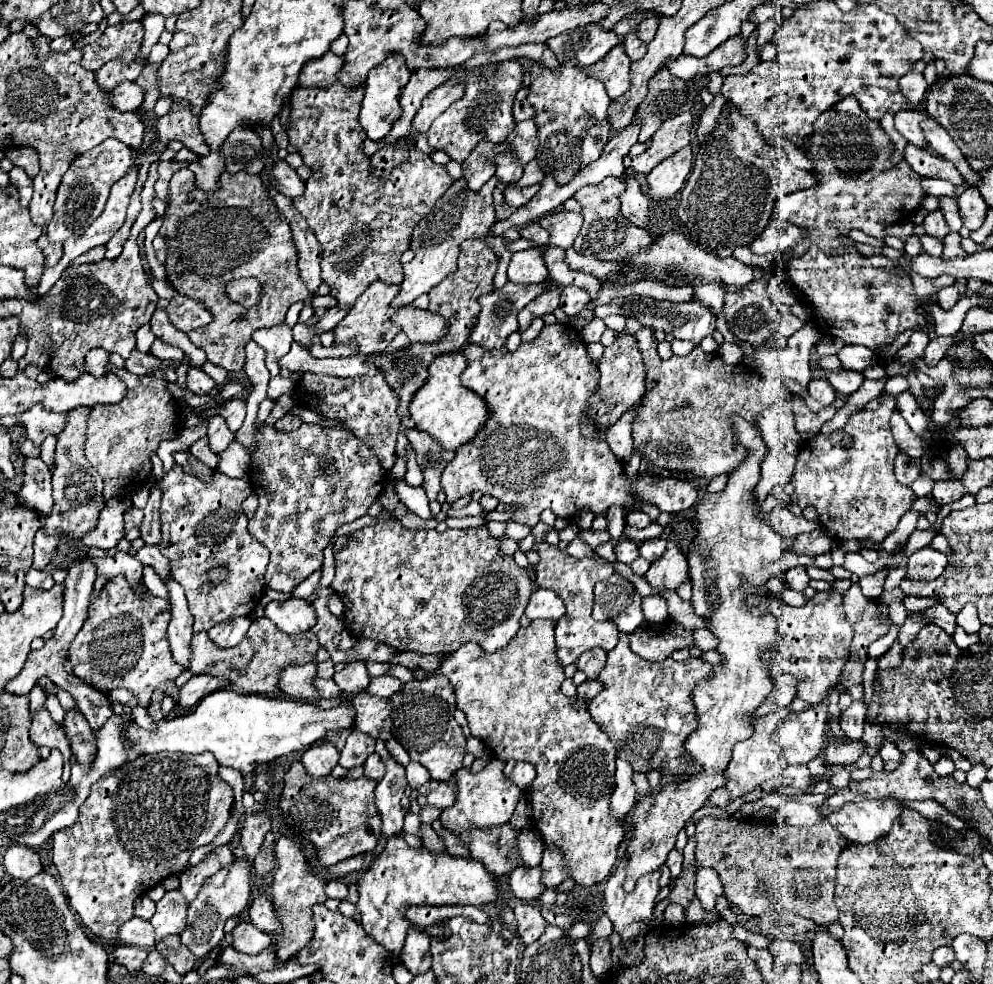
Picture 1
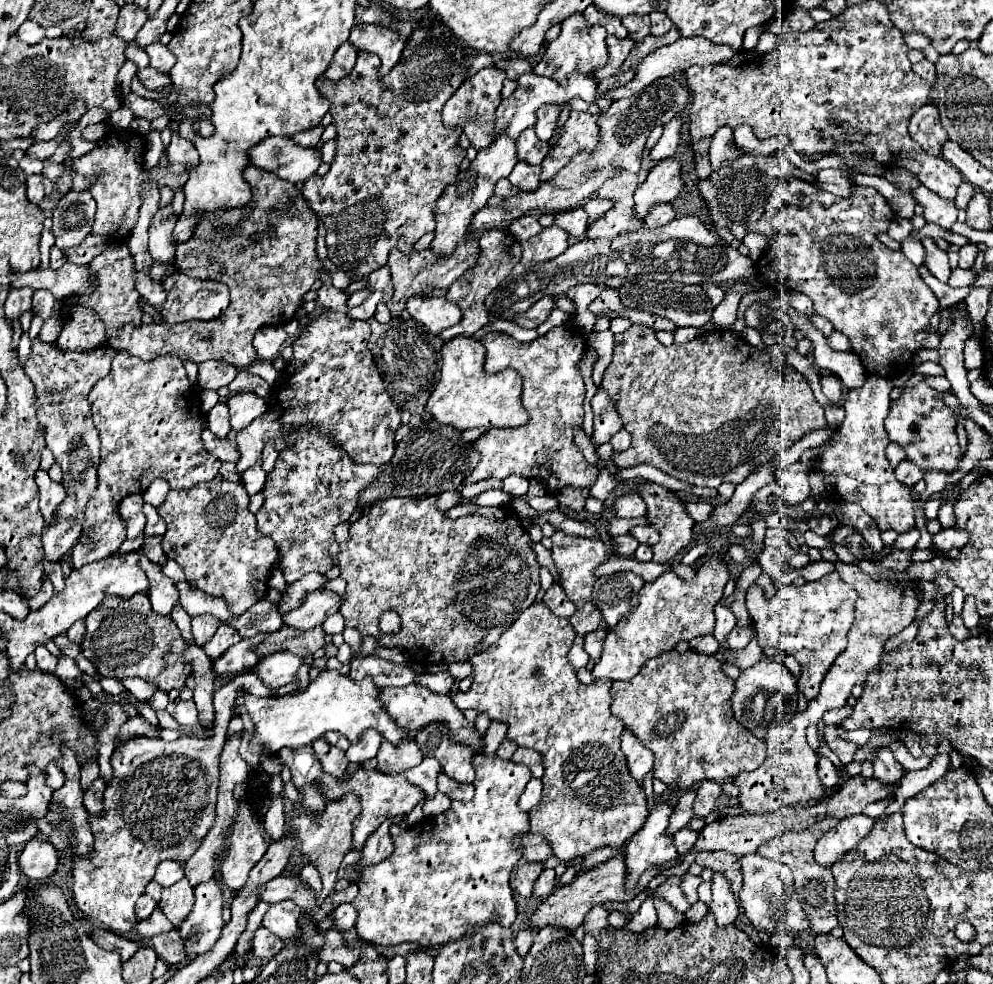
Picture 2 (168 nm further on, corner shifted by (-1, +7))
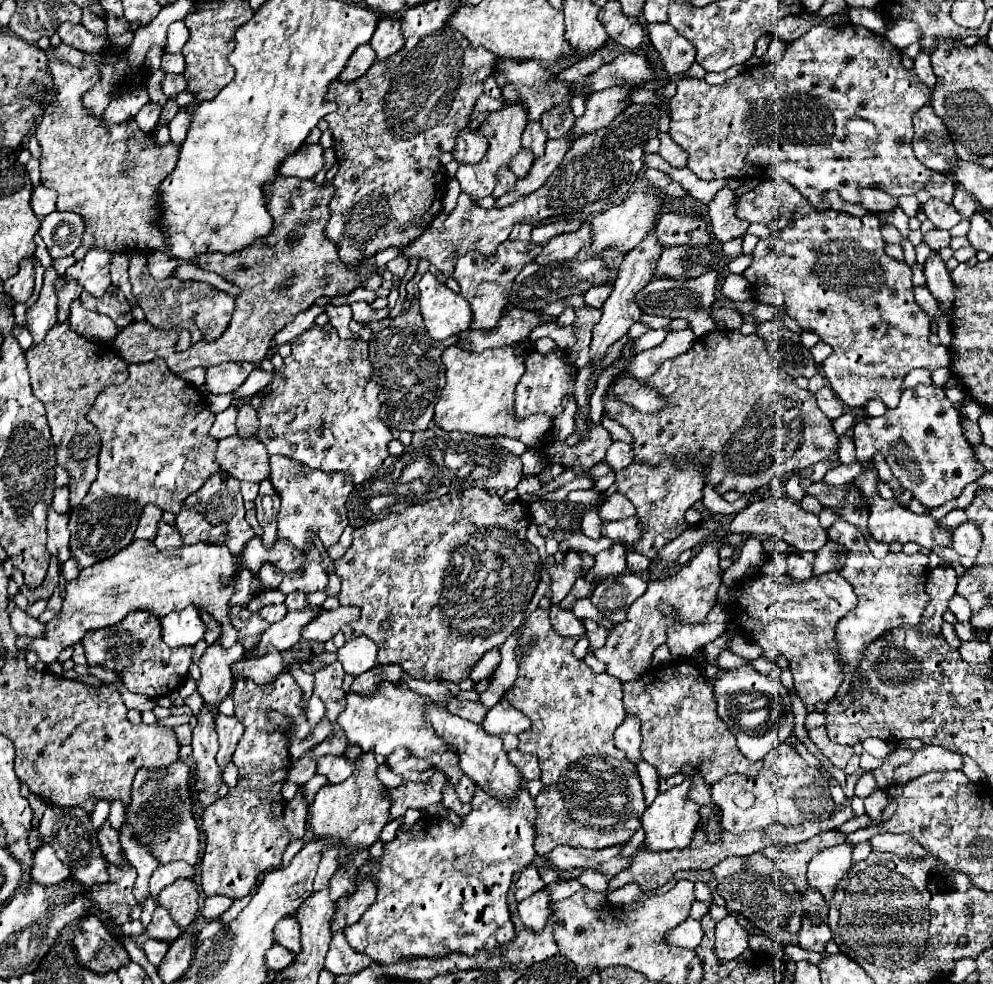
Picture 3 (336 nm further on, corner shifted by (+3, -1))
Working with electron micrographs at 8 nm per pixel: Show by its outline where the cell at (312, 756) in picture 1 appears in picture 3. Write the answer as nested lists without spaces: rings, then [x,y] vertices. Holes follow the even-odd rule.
[[[324,755],[318,759],[318,767],[316,773],[324,775],[330,783],[342,783],[346,781],[354,771],[354,763],[348,761],[344,755],[342,757],[330,757]]]

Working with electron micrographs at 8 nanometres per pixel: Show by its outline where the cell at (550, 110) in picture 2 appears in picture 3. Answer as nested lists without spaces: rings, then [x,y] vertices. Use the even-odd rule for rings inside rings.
[[[554,107],[552,111],[546,111],[546,115],[542,115],[540,121],[542,121],[544,131],[548,133],[548,139],[552,139],[552,137],[566,135],[576,119],[570,107]]]

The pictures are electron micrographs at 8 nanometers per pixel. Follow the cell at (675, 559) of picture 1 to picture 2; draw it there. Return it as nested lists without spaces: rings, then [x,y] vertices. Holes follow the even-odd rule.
[[[640,481],[636,485],[636,491],[642,495],[642,499],[646,501],[648,509],[646,509],[646,519],[658,529],[660,533],[660,541],[656,545],[652,545],[654,563],[668,563],[674,559],[674,555],[678,555],[684,547],[688,547],[688,543],[692,541],[692,527],[694,527],[694,519],[688,515],[684,501],[670,489],[660,487],[652,481]]]

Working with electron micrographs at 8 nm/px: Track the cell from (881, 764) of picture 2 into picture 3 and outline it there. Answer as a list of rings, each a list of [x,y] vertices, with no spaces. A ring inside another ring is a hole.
[[[874,789],[866,799],[864,799],[864,807],[866,807],[866,813],[870,815],[872,823],[876,825],[878,823],[878,815],[882,813],[882,809],[886,807],[888,803],[888,797],[886,797],[886,791],[884,789]]]

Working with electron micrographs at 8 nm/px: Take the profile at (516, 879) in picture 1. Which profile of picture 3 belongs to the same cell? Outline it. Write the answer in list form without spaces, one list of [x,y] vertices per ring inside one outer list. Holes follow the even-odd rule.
[[[530,865],[520,873],[520,877],[516,881],[516,901],[522,901],[528,895],[532,895],[532,893],[536,893],[536,891],[540,891],[544,887],[546,887],[546,883],[542,881],[538,869],[534,865]]]

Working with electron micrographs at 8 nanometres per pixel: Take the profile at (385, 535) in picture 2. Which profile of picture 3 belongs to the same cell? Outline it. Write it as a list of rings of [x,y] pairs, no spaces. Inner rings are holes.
[[[470,487],[466,491],[454,491],[450,495],[444,495],[440,499],[432,499],[426,501],[422,505],[412,505],[402,513],[392,513],[382,521],[376,523],[366,523],[362,527],[354,529],[354,541],[348,547],[346,555],[334,561],[336,567],[336,575],[340,577],[340,605],[356,605],[360,607],[362,615],[358,621],[346,623],[342,627],[342,633],[346,639],[352,637],[360,637],[366,635],[370,637],[376,645],[378,645],[378,663],[398,663],[404,671],[408,671],[408,675],[412,675],[414,679],[422,679],[422,681],[432,681],[432,679],[442,679],[442,681],[452,681],[458,683],[460,679],[466,679],[470,675],[470,669],[476,665],[476,661],[490,649],[500,647],[524,621],[524,613],[530,605],[530,599],[536,591],[536,585],[540,581],[540,571],[542,571],[542,561],[538,555],[538,549],[528,543],[526,539],[526,529],[530,525],[530,513],[522,503],[504,503],[498,495],[488,495],[488,491],[478,489],[478,487]],[[384,619],[392,621],[392,629],[388,633],[382,633],[380,629],[380,621]]]

